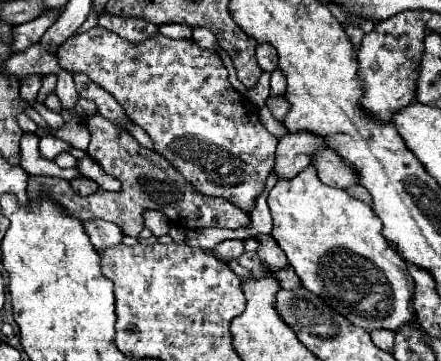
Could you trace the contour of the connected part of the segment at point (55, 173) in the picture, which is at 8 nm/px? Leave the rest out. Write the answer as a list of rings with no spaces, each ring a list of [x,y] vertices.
[[[24,133],[20,139],[20,165],[30,173],[30,175],[48,175],[48,177],[60,177],[66,181],[74,181],[82,177],[78,169],[68,169],[64,171],[58,167],[54,161],[42,159],[38,153],[38,135],[36,133]]]

